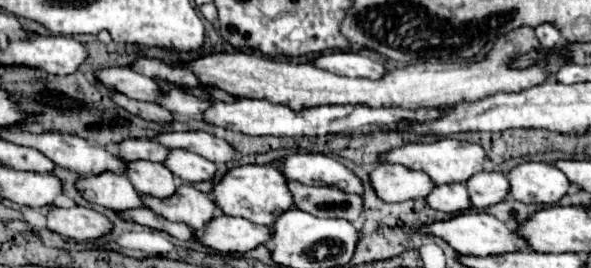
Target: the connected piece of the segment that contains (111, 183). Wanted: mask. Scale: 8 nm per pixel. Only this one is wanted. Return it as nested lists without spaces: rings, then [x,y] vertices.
[[[107,171],[95,177],[81,177],[77,181],[77,189],[83,193],[87,201],[103,205],[113,211],[143,207],[141,193],[135,191],[135,187],[131,187],[127,175],[115,175]]]

